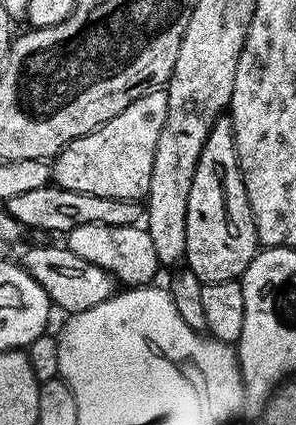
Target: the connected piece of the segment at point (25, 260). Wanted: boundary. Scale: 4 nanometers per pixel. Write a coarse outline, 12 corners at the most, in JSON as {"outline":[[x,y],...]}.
{"outline":[[64,244],[19,263],[66,314],[118,292],[112,273]]}

